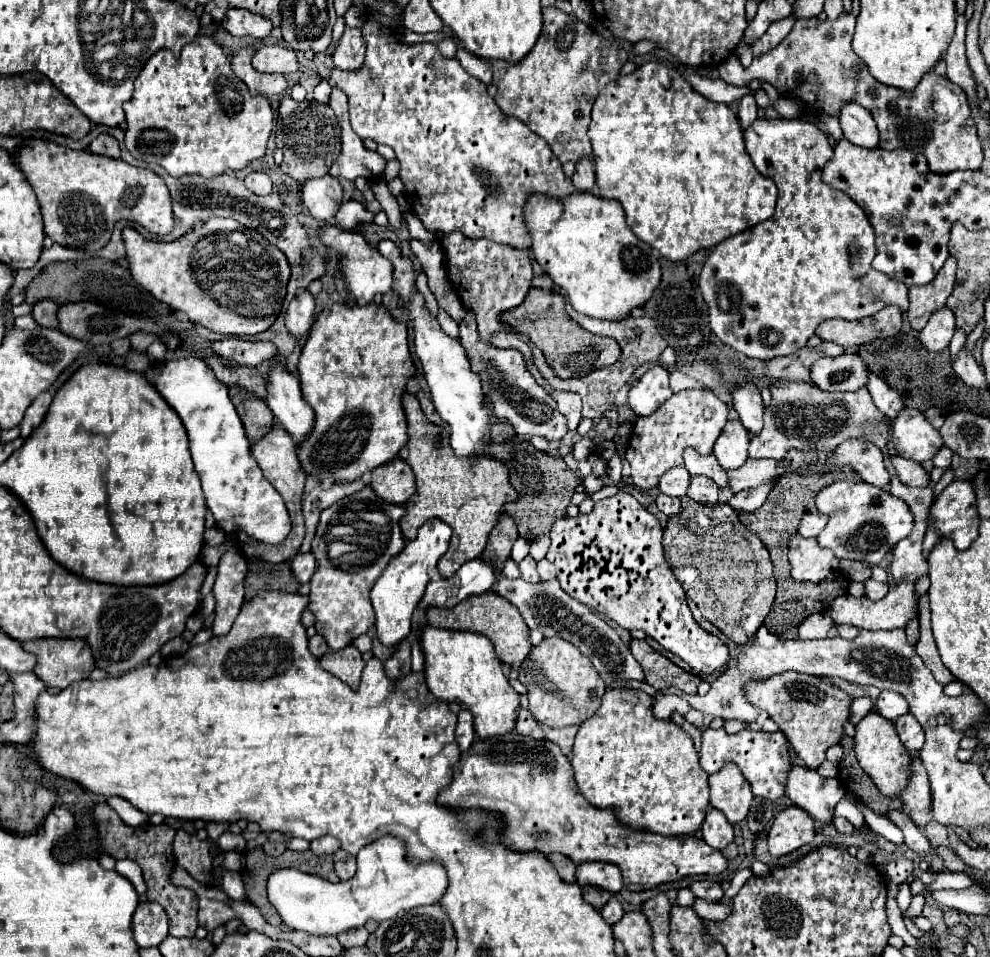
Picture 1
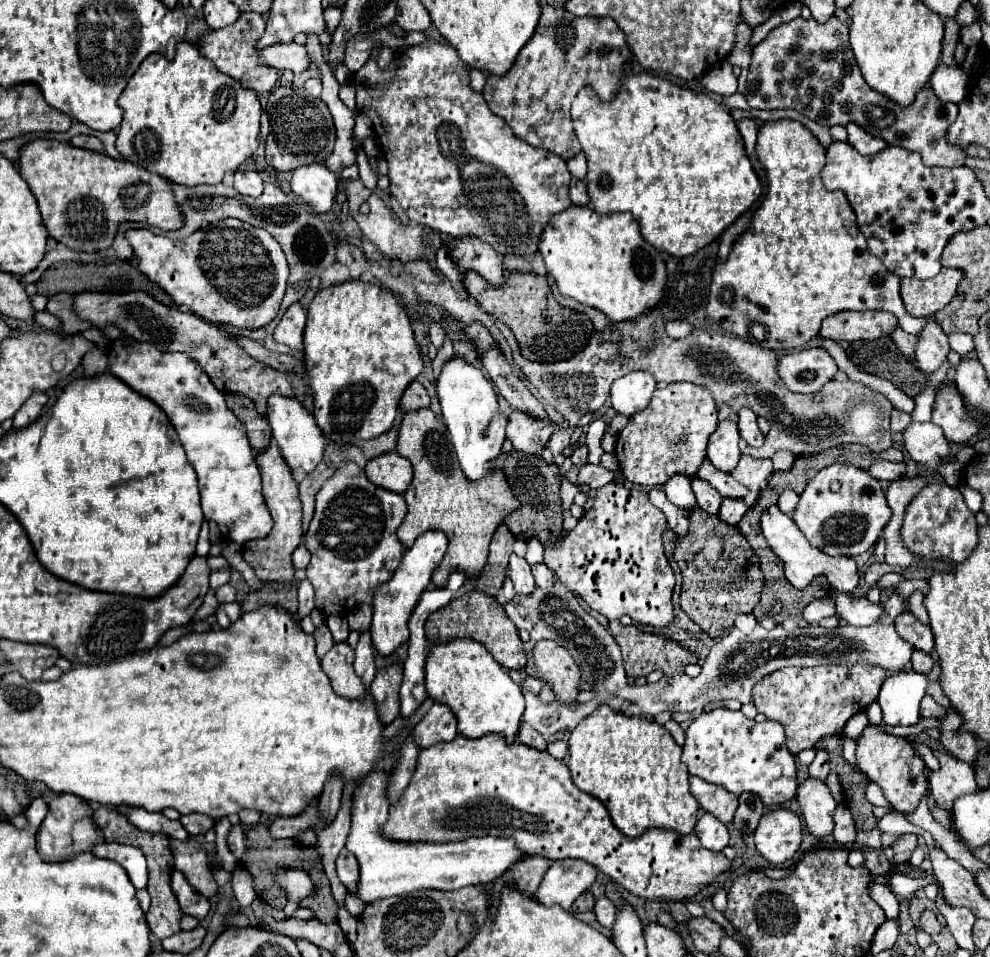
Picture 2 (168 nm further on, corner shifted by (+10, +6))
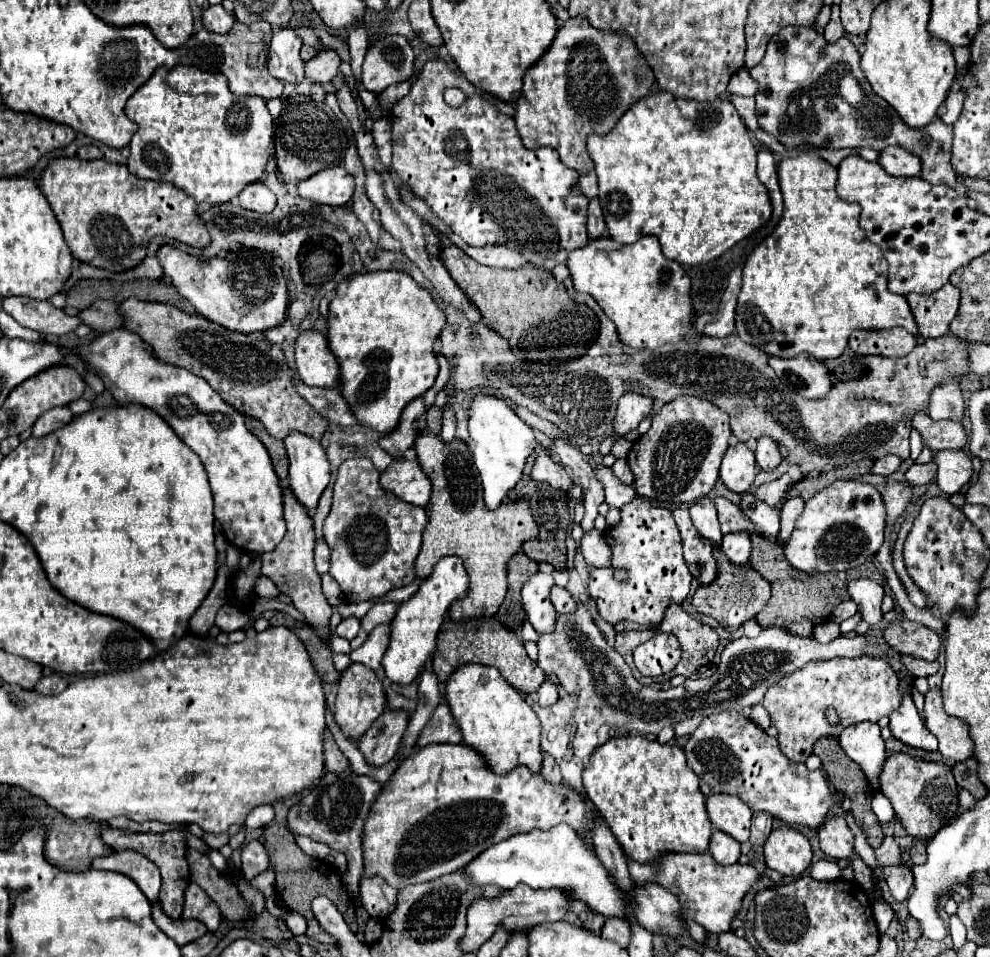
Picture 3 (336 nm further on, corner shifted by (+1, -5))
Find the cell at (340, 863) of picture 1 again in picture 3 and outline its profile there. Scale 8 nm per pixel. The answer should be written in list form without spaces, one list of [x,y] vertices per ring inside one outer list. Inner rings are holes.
[[[363,875],[359,883],[359,893],[361,893],[363,909],[375,919],[385,919],[385,915],[389,915],[395,907],[397,891],[377,875],[373,877]]]

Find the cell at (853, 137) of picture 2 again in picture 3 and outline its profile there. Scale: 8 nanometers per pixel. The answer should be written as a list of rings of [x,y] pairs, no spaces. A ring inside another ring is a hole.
[[[885,147],[879,153],[877,163],[889,175],[895,175],[895,177],[917,177],[921,169],[921,161],[917,159],[917,155],[911,155],[903,147]]]

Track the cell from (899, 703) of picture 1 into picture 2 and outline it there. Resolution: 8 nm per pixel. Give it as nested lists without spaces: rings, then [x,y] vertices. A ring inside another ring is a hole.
[[[894,672],[880,690],[878,704],[882,706],[884,724],[912,726],[920,720],[918,706],[926,694],[928,680],[918,672]]]

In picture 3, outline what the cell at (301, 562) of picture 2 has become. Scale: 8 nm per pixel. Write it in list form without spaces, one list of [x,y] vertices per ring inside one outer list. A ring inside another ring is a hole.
[[[321,541],[317,547],[315,547],[315,569],[319,575],[327,573],[329,571],[329,547],[325,541]]]

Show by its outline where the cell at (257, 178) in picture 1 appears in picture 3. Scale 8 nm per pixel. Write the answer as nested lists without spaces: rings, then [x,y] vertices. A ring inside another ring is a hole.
[[[249,183],[237,197],[239,205],[257,213],[271,213],[275,207],[275,195],[261,183]]]

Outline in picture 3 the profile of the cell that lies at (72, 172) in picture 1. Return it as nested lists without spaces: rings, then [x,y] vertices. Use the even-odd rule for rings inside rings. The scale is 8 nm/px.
[[[57,157],[53,159],[41,173],[39,189],[49,201],[65,243],[69,245],[75,259],[89,263],[93,267],[109,269],[109,271],[125,271],[141,263],[147,251],[147,243],[157,237],[165,235],[175,241],[181,241],[191,247],[207,247],[209,245],[209,233],[205,225],[201,223],[201,217],[197,213],[197,203],[189,199],[181,189],[173,187],[173,183],[159,183],[151,179],[139,179],[129,173],[125,165],[109,163],[105,159],[95,161],[81,161],[77,157]]]

